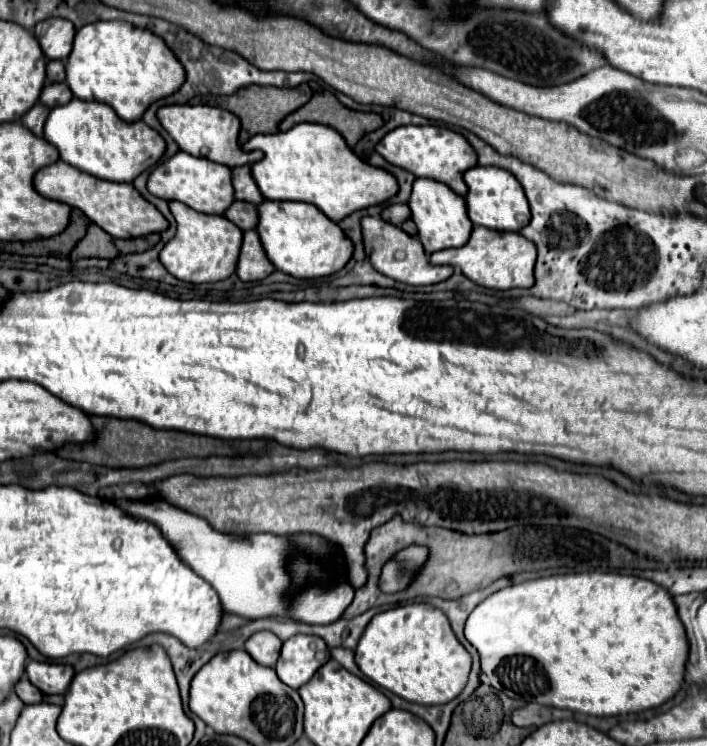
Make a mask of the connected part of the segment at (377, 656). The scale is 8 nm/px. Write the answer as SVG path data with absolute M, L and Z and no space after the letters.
M408 603L382 611L368 623L368 629L364 631L356 647L356 663L372 683L396 693L406 701L420 705L444 705L462 693L468 681L472 657L464 649L464 645L460 645L440 609L432 607L430 603Z

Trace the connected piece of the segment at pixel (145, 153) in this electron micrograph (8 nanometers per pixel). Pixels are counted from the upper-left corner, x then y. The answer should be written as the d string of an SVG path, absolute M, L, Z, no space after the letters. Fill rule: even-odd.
M72 99L52 109L44 125L44 139L58 147L60 159L98 179L132 183L142 171L154 167L166 151L166 141L144 121L122 121L106 103Z

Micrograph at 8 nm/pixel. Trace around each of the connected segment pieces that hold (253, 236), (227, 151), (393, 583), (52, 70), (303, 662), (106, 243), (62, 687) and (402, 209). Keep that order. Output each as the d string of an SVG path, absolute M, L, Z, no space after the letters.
M246 231L244 233L244 243L242 243L242 253L238 259L238 277L242 281L260 281L266 279L276 267L270 263L266 257L266 251L262 247L262 241L256 231Z
M166 105L158 109L158 119L162 127L172 135L172 139L178 143L178 147L194 157L204 157L214 163L222 163L228 167L238 165L252 165L264 157L262 151L244 151L238 145L238 133L240 133L240 119L218 107L208 105Z
M410 545L404 551L396 553L396 557L392 557L382 569L380 589L384 593L398 593L406 589L406 585L412 583L412 577L424 565L426 557L428 557L428 549L418 545Z
M48 61L48 69L46 71L48 71L48 81L52 81L52 83L66 79L62 61Z
M294 635L282 645L276 673L292 689L302 687L330 659L328 645L314 635Z
M90 225L86 237L74 247L74 251L70 253L70 259L84 259L84 257L102 257L102 259L114 259L118 257L120 251L114 243L114 239L104 233L100 227Z
M30 661L26 667L26 675L42 693L46 695L64 695L72 677L74 669L66 663L40 663Z
M388 205L384 211L382 211L382 219L392 223L392 225L402 225L406 219L410 217L410 207L408 205Z

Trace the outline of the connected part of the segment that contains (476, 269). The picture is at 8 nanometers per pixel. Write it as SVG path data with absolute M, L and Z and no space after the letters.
M474 227L470 241L458 249L442 249L430 255L432 265L452 265L460 267L462 273L488 289L514 289L534 285L534 263L536 245L520 233L514 231L492 231L488 227Z

